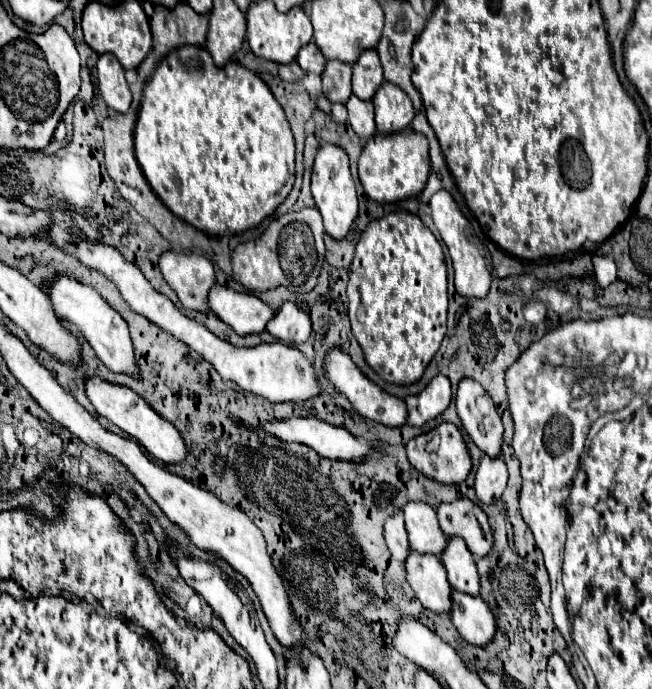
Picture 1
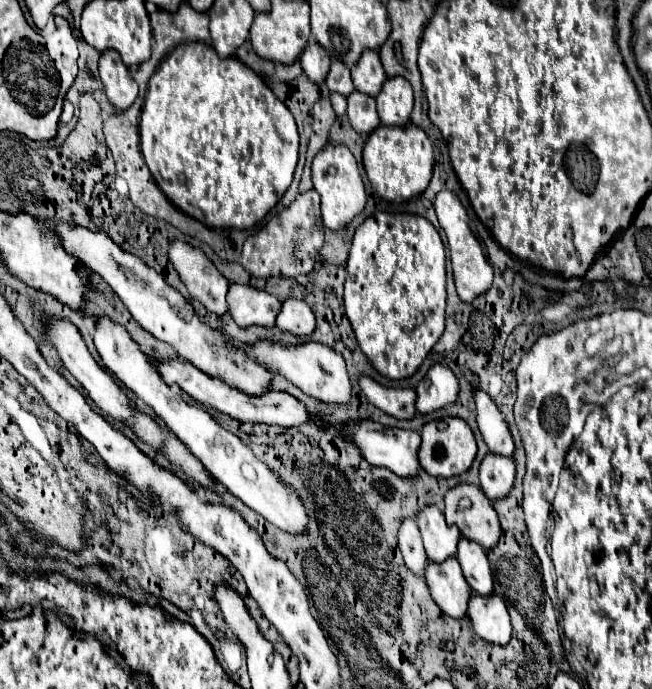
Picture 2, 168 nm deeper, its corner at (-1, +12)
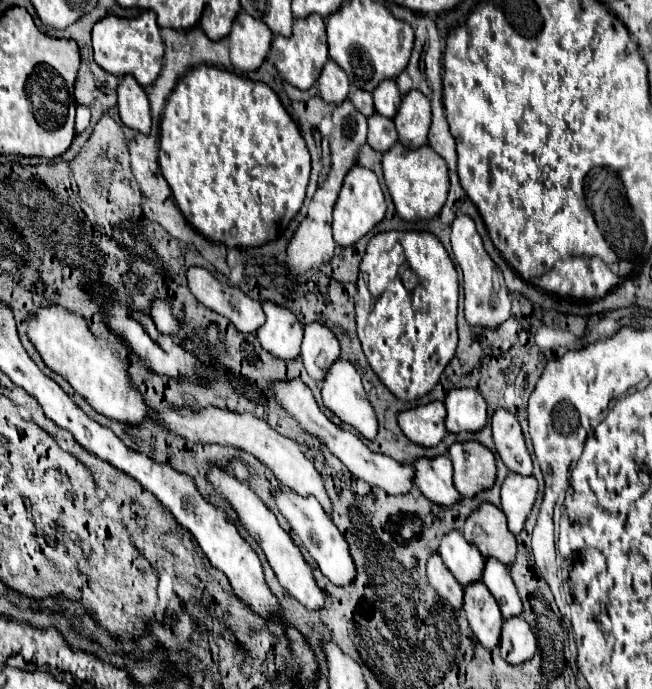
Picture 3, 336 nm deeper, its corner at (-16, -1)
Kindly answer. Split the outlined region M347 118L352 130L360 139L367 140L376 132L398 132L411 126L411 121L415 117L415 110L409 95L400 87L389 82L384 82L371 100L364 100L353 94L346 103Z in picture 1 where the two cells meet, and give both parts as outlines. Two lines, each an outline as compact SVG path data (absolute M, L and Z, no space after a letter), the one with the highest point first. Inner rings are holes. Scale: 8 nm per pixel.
M384 82L371 103L375 109L377 132L398 132L411 126L415 110L409 95L400 87Z
M353 94L346 103L347 118L352 130L360 139L367 140L377 132L375 109L371 100L364 100Z

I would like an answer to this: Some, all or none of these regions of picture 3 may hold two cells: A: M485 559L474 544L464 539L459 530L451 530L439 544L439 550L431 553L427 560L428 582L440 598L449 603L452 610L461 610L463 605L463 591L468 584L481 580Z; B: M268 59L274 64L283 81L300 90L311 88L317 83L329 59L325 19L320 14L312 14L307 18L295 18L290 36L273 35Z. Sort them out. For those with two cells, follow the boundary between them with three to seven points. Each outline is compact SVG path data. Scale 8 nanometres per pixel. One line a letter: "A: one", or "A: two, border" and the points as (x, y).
A: two, border (437, 551), (444, 565), (463, 587)
B: one

